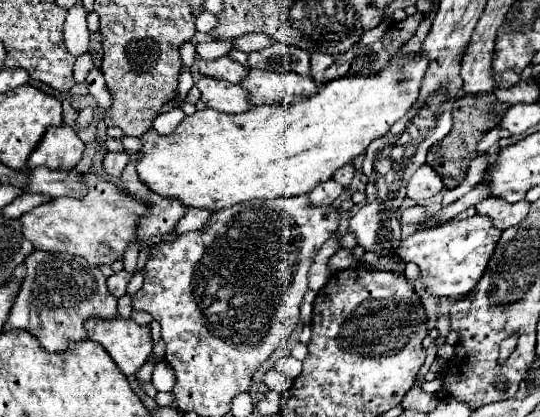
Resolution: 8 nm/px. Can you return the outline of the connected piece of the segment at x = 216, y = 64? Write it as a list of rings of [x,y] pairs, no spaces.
[[[228,55],[212,59],[212,61],[198,59],[198,69],[200,69],[202,75],[210,75],[210,77],[224,79],[224,81],[230,81],[230,83],[240,83],[248,75],[248,69]]]

